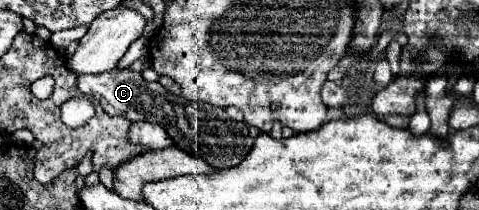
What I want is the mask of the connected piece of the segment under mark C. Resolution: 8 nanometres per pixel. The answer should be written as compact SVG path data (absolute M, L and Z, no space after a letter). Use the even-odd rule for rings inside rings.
M110 70L94 76L78 76L78 88L86 96L96 98L110 116L124 116L130 122L146 120L162 124L162 128L166 128L168 136L174 140L176 148L200 160L206 160L206 164L216 170L240 164L254 144L254 138L250 138L246 124L228 118L224 108L212 104L206 106L202 102L190 102L184 96L176 96L170 90L162 88L158 82L148 84L146 88L146 80L142 78L142 74L132 70ZM162 94L164 98L160 98Z

